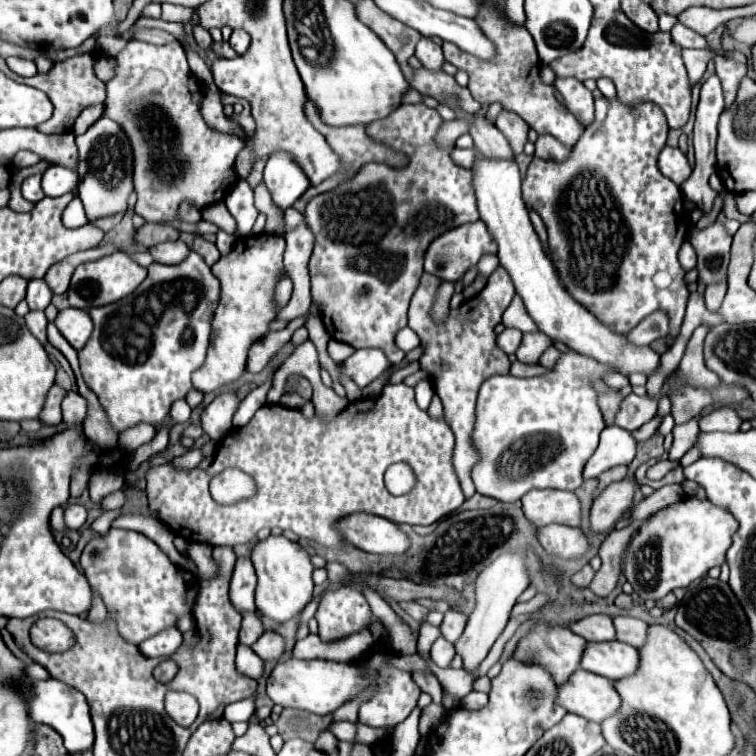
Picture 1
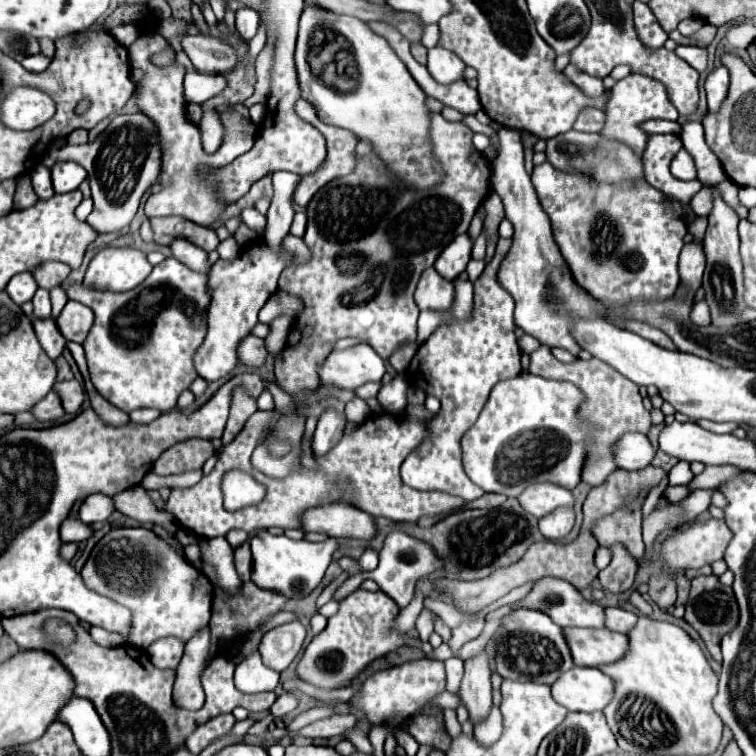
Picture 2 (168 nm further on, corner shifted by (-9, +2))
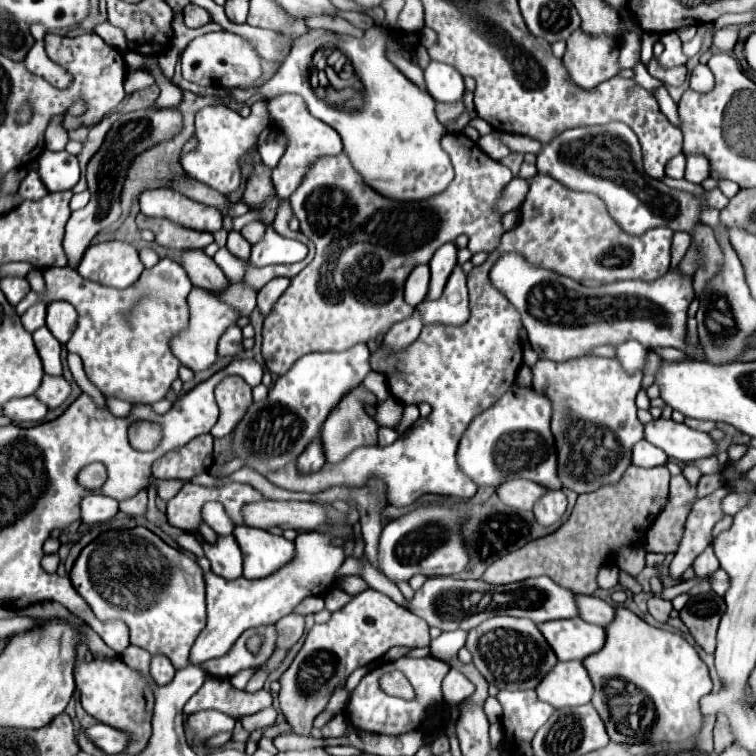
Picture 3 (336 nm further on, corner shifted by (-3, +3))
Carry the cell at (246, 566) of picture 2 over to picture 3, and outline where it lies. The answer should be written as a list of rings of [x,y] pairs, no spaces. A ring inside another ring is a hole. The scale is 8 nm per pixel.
[[[219,536],[215,544],[205,542],[203,550],[215,574],[225,576],[227,580],[235,580],[241,576],[243,556],[241,556],[241,548],[235,542],[235,536]]]

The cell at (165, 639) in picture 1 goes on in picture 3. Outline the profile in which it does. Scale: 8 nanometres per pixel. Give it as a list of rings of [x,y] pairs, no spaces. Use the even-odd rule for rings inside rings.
[[[157,654],[151,658],[151,676],[157,684],[169,684],[173,680],[173,674],[175,674],[175,668],[167,656]]]

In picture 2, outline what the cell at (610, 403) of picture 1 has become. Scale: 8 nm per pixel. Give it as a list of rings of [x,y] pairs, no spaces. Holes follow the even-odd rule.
[[[541,345],[537,351],[531,353],[531,369],[529,371],[533,375],[545,377],[545,379],[569,381],[575,387],[579,387],[581,393],[585,395],[585,401],[579,405],[579,419],[593,425],[595,431],[591,433],[591,443],[587,445],[581,481],[591,487],[603,485],[607,481],[607,477],[619,469],[615,465],[611,451],[613,451],[613,445],[621,439],[621,435],[625,435],[629,431],[637,431],[637,433],[647,435],[653,425],[649,411],[641,403],[639,387],[633,381],[629,381],[627,377],[623,377],[619,371],[609,367],[605,361],[599,361],[595,357],[589,361],[577,359],[573,363],[561,363],[551,355],[551,349],[545,345]]]

